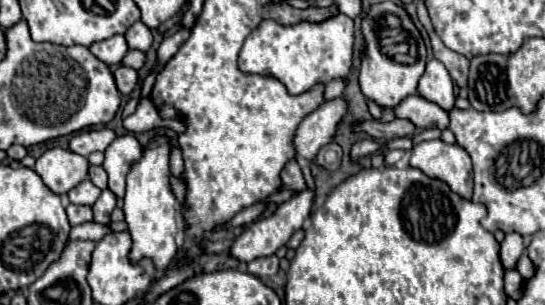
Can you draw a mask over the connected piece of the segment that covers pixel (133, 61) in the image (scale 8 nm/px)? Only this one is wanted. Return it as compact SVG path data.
M128 51L122 59L122 65L126 67L132 67L132 69L140 69L144 65L144 53L142 51Z

